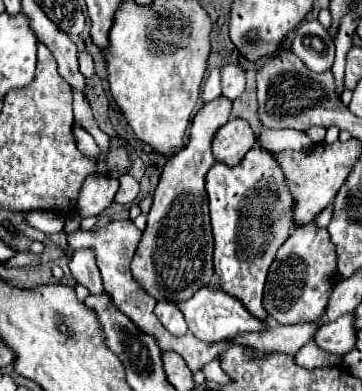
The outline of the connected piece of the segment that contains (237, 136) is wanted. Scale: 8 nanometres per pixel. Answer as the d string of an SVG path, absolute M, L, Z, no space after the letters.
M229 120L223 128L213 138L213 156L219 162L225 162L229 166L237 166L243 156L253 148L255 144L255 134L251 126L241 120Z

